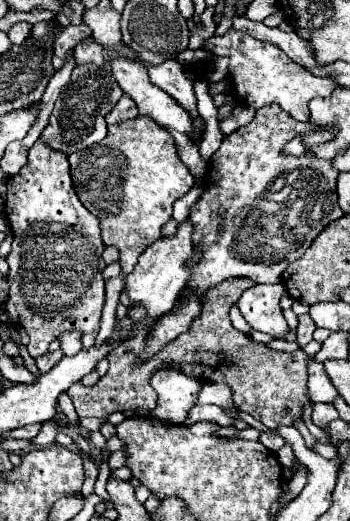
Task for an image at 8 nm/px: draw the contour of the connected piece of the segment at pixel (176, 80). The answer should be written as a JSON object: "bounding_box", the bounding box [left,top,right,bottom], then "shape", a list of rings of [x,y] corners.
{"bounding_box":[144,60,204,142],"shape":[[[166,60],[164,64],[160,64],[160,66],[148,66],[148,64],[144,64],[146,68],[148,68],[148,74],[150,74],[150,80],[158,86],[158,88],[162,88],[166,94],[170,94],[190,116],[192,116],[192,134],[190,134],[190,138],[194,140],[194,142],[198,142],[198,140],[202,140],[202,132],[204,132],[204,120],[200,118],[200,114],[198,114],[198,110],[196,110],[196,96],[194,96],[194,88],[192,88],[192,82],[184,76],[184,72],[182,72],[182,66],[178,64],[178,60]]]}

